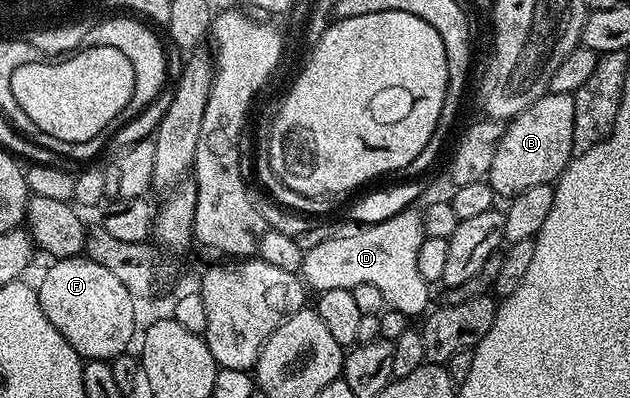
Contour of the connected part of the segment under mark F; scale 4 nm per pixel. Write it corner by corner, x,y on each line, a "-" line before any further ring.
87,255
53,260
51,264
38,284
38,292
46,319
58,327
66,343
89,361
111,362
112,358
129,352
128,344
136,333
137,305
130,291
106,267
94,263

